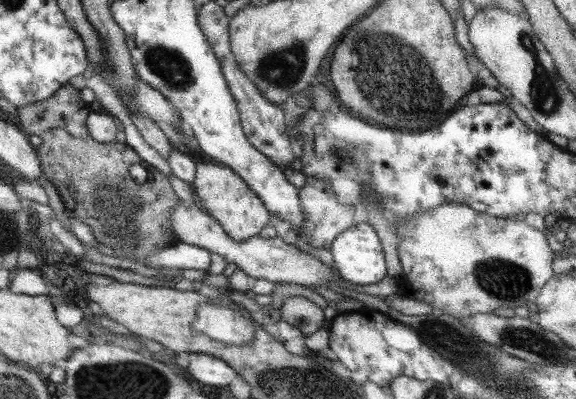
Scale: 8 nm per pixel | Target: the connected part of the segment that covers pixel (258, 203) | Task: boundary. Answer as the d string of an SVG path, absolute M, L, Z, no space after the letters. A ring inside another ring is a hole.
M200 163L191 182L198 205L223 228L233 241L250 239L265 228L267 208L261 198L231 168Z

